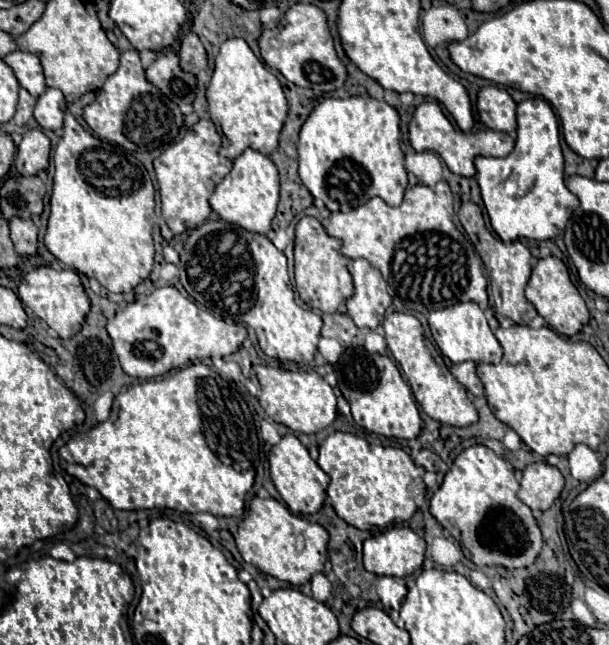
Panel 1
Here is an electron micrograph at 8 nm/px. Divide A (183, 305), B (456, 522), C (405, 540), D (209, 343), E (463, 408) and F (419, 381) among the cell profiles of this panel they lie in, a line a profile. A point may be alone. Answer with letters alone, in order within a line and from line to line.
A D
B
C
E F

